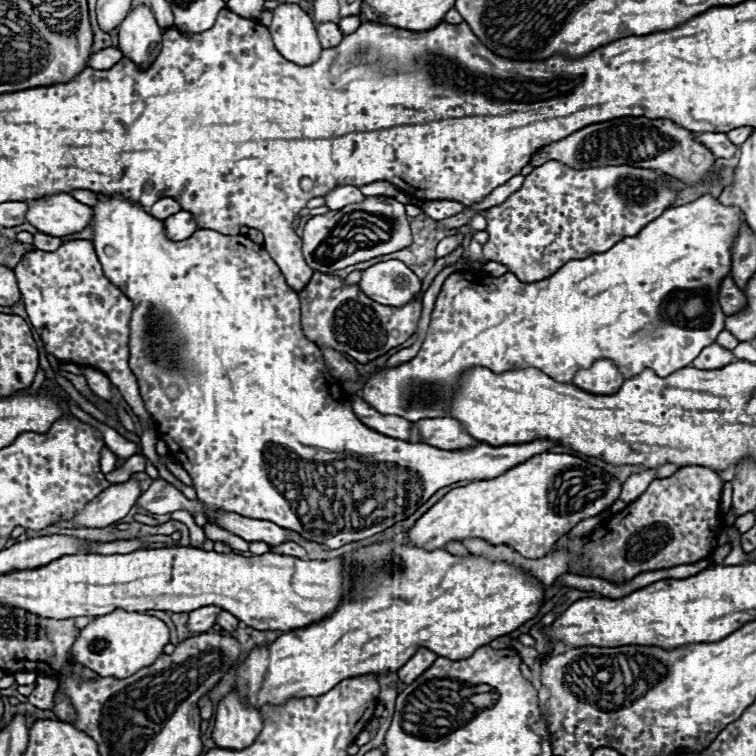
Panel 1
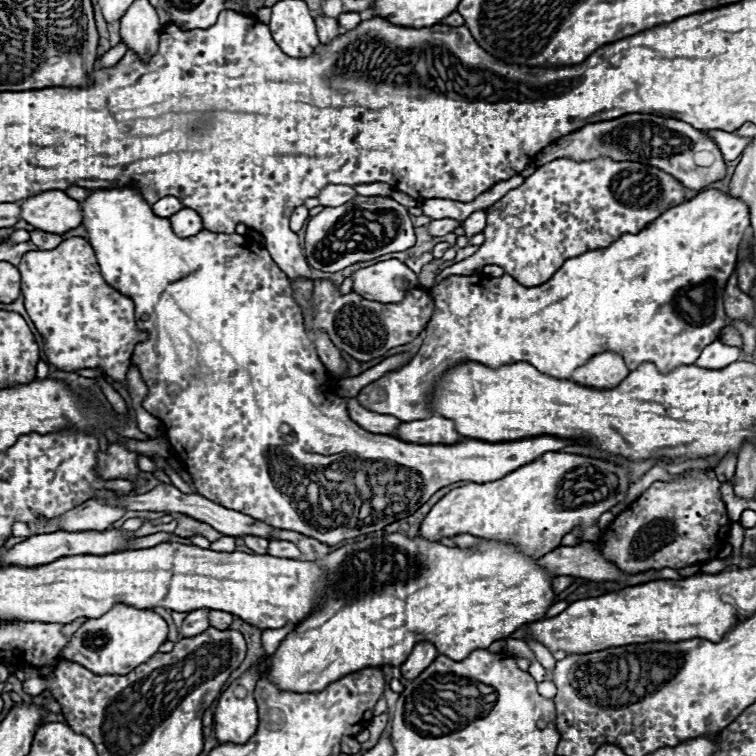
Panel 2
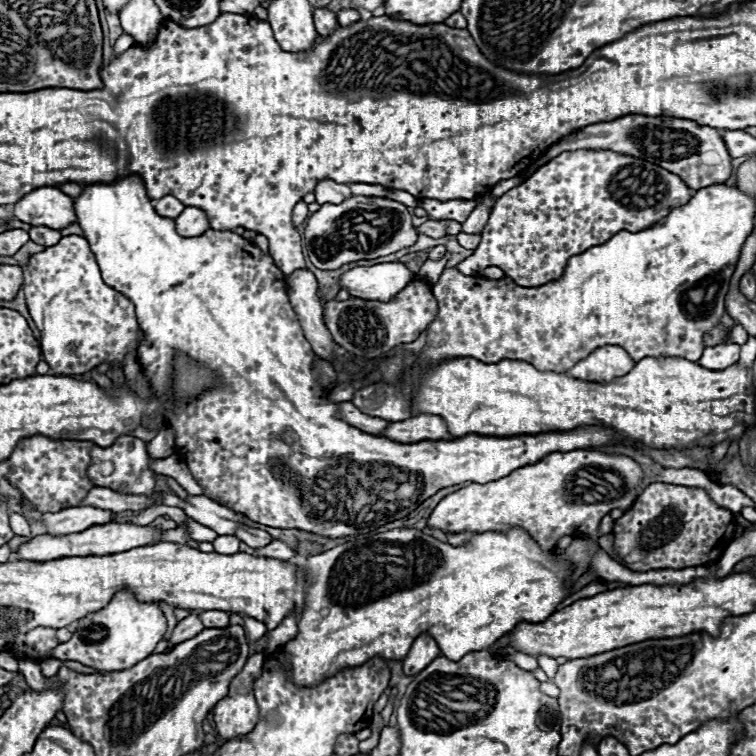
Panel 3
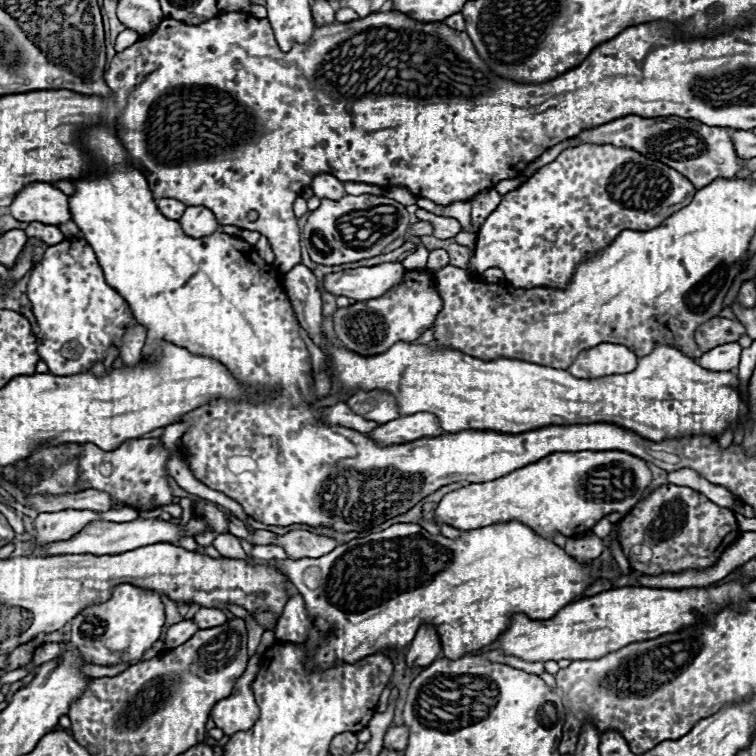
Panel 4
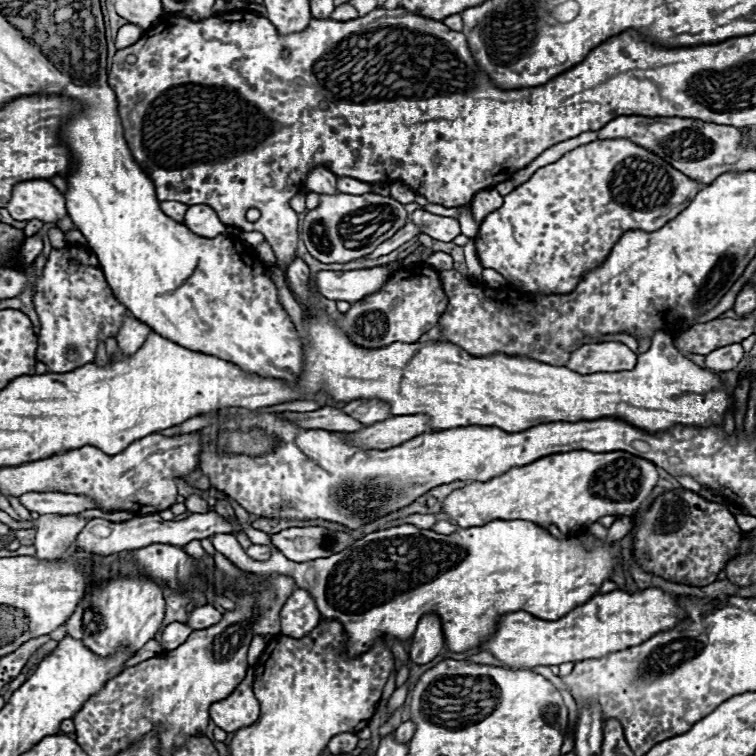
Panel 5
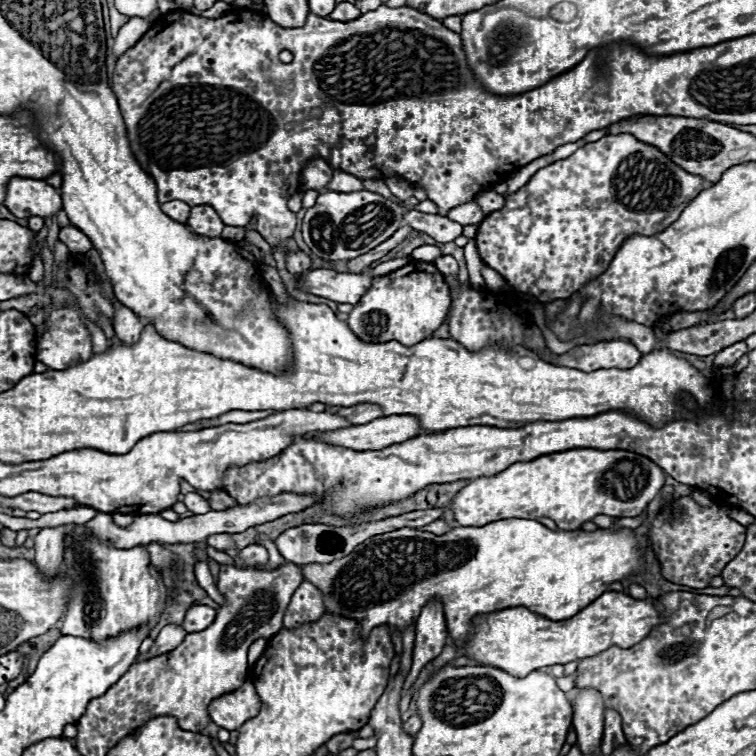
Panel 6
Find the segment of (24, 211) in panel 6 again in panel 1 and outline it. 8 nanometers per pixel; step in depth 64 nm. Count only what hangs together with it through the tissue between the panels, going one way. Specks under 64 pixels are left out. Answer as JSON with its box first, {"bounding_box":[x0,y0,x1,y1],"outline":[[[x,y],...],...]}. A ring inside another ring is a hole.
{"bounding_box":[26,194,92,236],"outline":[[[54,194],[34,200],[26,212],[26,220],[48,236],[68,236],[82,232],[92,222],[92,208],[80,204],[70,194]]]}

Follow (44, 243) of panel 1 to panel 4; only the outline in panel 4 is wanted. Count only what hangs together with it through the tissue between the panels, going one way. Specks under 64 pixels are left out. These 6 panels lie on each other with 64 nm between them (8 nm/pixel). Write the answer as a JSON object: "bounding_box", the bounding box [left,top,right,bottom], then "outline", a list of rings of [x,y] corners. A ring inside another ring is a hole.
{"bounding_box":[26,222,66,246],"outline":[[[32,222],[26,228],[26,234],[30,238],[38,238],[38,240],[46,242],[49,246],[58,244],[66,238],[57,226],[40,224],[40,222]]]}

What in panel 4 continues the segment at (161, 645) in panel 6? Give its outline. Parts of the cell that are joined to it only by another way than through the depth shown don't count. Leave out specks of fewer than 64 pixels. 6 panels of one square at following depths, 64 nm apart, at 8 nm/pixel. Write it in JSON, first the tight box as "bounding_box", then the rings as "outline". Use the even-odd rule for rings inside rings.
{"bounding_box":[164,620,200,648],"outline":[[[182,620],[182,622],[174,624],[174,626],[170,626],[168,632],[166,632],[166,640],[164,640],[164,642],[166,642],[166,648],[176,648],[176,646],[184,644],[184,642],[190,640],[198,630],[200,630],[200,628],[198,628],[198,624],[196,624],[194,620]]]}

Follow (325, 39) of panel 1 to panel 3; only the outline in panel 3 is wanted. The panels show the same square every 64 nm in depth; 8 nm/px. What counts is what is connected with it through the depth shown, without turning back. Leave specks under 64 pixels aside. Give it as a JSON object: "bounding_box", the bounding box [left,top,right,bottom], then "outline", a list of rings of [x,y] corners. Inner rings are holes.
{"bounding_box":[314,8,338,38],"outline":[[[316,8],[314,10],[314,24],[316,24],[316,30],[322,38],[330,36],[336,28],[338,28],[338,20],[336,20],[336,14],[326,10],[326,8]]]}

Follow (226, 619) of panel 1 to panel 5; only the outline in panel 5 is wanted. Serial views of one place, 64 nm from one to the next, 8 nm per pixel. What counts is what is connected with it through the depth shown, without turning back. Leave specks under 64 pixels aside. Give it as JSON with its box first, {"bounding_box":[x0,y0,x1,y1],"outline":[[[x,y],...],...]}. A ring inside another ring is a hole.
{"bounding_box":[188,604,222,630],"outline":[[[206,604],[206,606],[200,606],[200,608],[192,610],[192,614],[188,618],[188,626],[194,628],[194,630],[204,630],[204,628],[210,628],[210,626],[218,624],[220,620],[222,620],[222,614],[214,606]]]}

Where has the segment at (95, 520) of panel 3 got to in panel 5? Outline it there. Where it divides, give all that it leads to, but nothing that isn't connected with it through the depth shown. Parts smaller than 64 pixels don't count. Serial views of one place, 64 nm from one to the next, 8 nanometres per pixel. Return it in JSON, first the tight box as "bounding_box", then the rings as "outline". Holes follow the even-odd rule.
{"bounding_box":[32,514,88,560],"outline":[[[48,514],[32,520],[36,526],[36,558],[40,560],[56,560],[66,552],[68,544],[76,540],[80,528],[88,522],[78,514]]]}

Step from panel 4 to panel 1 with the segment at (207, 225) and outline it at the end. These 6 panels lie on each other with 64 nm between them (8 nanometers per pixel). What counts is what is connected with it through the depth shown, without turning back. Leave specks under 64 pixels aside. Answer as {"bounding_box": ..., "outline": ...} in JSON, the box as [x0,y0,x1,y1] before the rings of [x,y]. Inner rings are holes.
{"bounding_box":[164,210,196,242],"outline":[[[180,210],[178,214],[172,214],[164,220],[164,232],[170,240],[178,242],[178,240],[186,240],[196,232],[196,220],[190,212]]]}

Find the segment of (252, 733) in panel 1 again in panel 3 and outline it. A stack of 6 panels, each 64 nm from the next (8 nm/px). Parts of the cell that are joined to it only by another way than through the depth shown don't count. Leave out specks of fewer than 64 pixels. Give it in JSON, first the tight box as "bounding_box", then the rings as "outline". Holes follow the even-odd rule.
{"bounding_box":[214,654,264,740],"outline":[[[264,654],[250,656],[242,672],[230,682],[228,694],[214,706],[214,724],[220,738],[230,740],[244,736],[258,724],[258,706],[252,688],[262,672],[262,664]]]}

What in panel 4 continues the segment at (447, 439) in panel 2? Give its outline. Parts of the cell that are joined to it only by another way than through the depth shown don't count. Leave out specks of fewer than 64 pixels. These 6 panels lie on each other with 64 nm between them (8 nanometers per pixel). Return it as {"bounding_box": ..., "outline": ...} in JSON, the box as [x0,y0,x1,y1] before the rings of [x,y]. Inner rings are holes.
{"bounding_box":[366,412,444,444],"outline":[[[418,412],[412,416],[400,416],[400,420],[390,420],[388,424],[378,426],[366,436],[378,444],[406,444],[420,440],[424,436],[442,436],[444,430],[438,424],[438,418],[428,412]]]}

